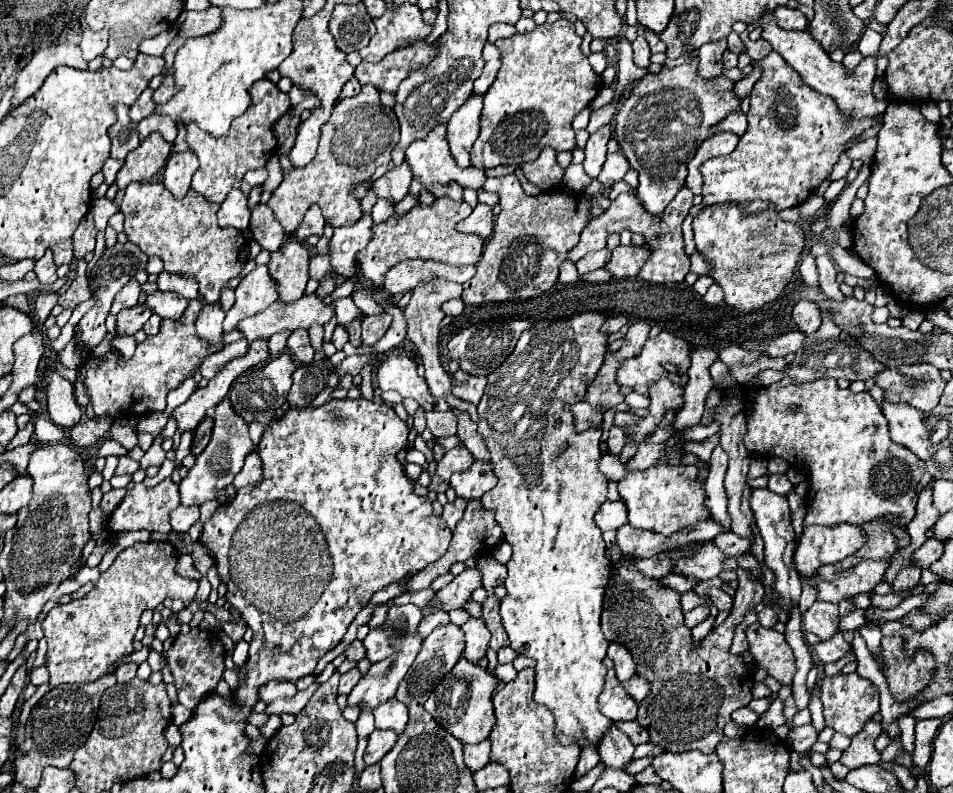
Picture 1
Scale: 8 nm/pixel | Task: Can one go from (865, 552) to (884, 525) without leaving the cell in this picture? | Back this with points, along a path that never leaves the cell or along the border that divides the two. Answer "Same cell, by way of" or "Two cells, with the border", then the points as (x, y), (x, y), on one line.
Same cell, by way of (879, 543)

